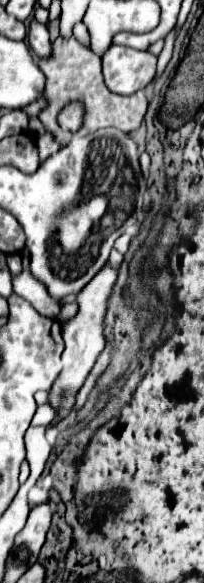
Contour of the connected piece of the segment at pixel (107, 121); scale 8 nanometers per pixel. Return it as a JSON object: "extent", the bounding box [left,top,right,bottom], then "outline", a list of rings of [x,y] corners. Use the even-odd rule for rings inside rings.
{"extent":[37,38,147,146],"outline":[[[57,38],[53,42],[53,54],[45,60],[37,58],[37,64],[41,68],[41,72],[45,74],[45,94],[43,98],[47,100],[45,108],[39,112],[39,120],[43,122],[45,130],[57,140],[61,142],[61,146],[67,146],[71,142],[71,134],[61,134],[61,128],[57,124],[57,114],[59,110],[71,102],[71,100],[81,100],[85,104],[85,124],[81,128],[81,136],[91,134],[93,130],[99,128],[117,128],[125,134],[137,130],[143,122],[143,116],[147,112],[147,98],[145,92],[139,90],[131,96],[121,96],[121,94],[113,94],[105,82],[103,82],[103,74],[101,74],[101,58],[91,50],[81,46],[75,38],[71,40],[61,40]]]}

